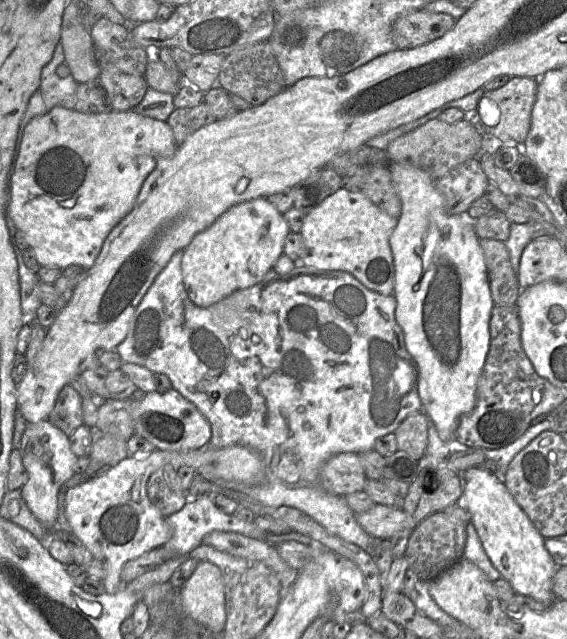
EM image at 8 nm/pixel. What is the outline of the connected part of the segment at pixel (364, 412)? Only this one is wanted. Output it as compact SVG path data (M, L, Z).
M183 250L176 251L156 277L134 311L128 324L126 336L115 351L118 352L123 362L137 364L153 373L168 376L173 389L191 401L209 421L212 428L209 445L217 448L231 445L245 446L256 451L265 463L266 479L260 485L225 481L214 483L223 486L223 488L242 492L265 506L296 508L315 520L329 533L370 552L374 539L359 525L356 514L348 506L344 496L330 494L320 487L318 475L321 466L329 457L345 452L360 454L374 450L376 439L394 433L409 415L422 411L422 402L417 390L417 363L408 353L404 342L404 333L395 319L397 305L395 296L393 294L385 296L372 291L348 273L319 270L302 266L296 262L296 267L287 275L279 275L270 269L263 280L255 286L237 291L208 308L200 308L190 301L186 293L181 270L182 257Z

